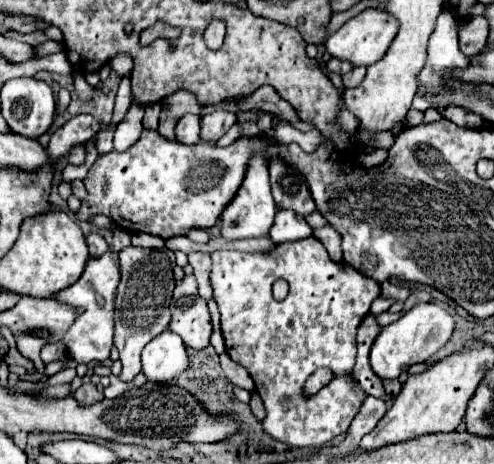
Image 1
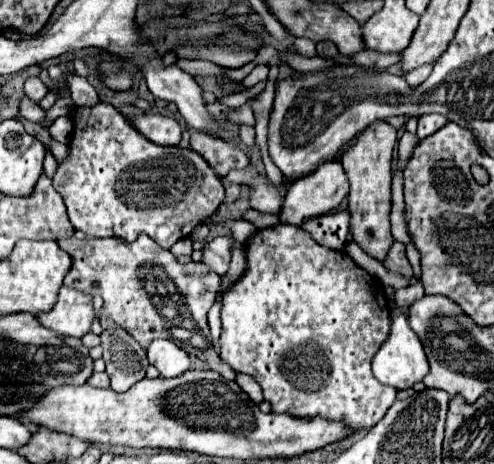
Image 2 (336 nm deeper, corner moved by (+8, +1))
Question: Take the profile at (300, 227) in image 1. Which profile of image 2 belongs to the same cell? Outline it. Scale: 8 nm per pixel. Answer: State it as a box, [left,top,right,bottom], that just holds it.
[280,161,348,227]

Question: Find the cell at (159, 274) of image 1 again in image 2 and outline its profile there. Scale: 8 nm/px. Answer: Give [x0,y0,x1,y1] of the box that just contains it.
[100,329,148,393]

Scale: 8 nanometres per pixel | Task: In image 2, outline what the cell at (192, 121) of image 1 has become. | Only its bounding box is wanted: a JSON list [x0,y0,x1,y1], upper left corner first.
[132,115,182,145]

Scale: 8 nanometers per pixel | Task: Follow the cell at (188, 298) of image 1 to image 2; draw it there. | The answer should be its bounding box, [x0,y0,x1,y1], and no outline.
[58,235,236,381]

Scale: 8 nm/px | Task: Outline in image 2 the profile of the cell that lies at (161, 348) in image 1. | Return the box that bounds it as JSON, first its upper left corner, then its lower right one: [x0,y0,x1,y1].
[148,339,190,377]

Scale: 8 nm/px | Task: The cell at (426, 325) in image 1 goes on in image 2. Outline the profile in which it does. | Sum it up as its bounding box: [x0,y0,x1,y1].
[372,311,428,389]

